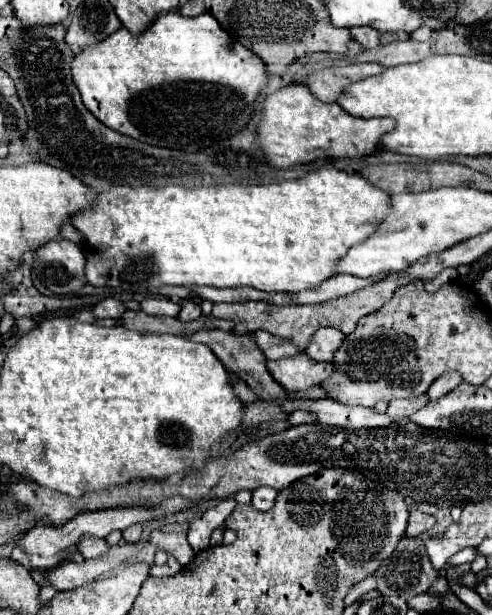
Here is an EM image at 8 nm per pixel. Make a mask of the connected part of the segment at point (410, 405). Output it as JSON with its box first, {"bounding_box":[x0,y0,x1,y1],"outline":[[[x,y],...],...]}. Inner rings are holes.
{"bounding_box":[387,393,429,421],"outline":[[[425,393],[419,395],[419,397],[413,397],[413,399],[393,399],[393,401],[389,403],[387,415],[391,415],[395,421],[399,421],[399,419],[409,417],[411,413],[415,413],[417,409],[421,409],[421,407],[427,405],[427,403],[429,403],[429,399],[425,397]]]}

